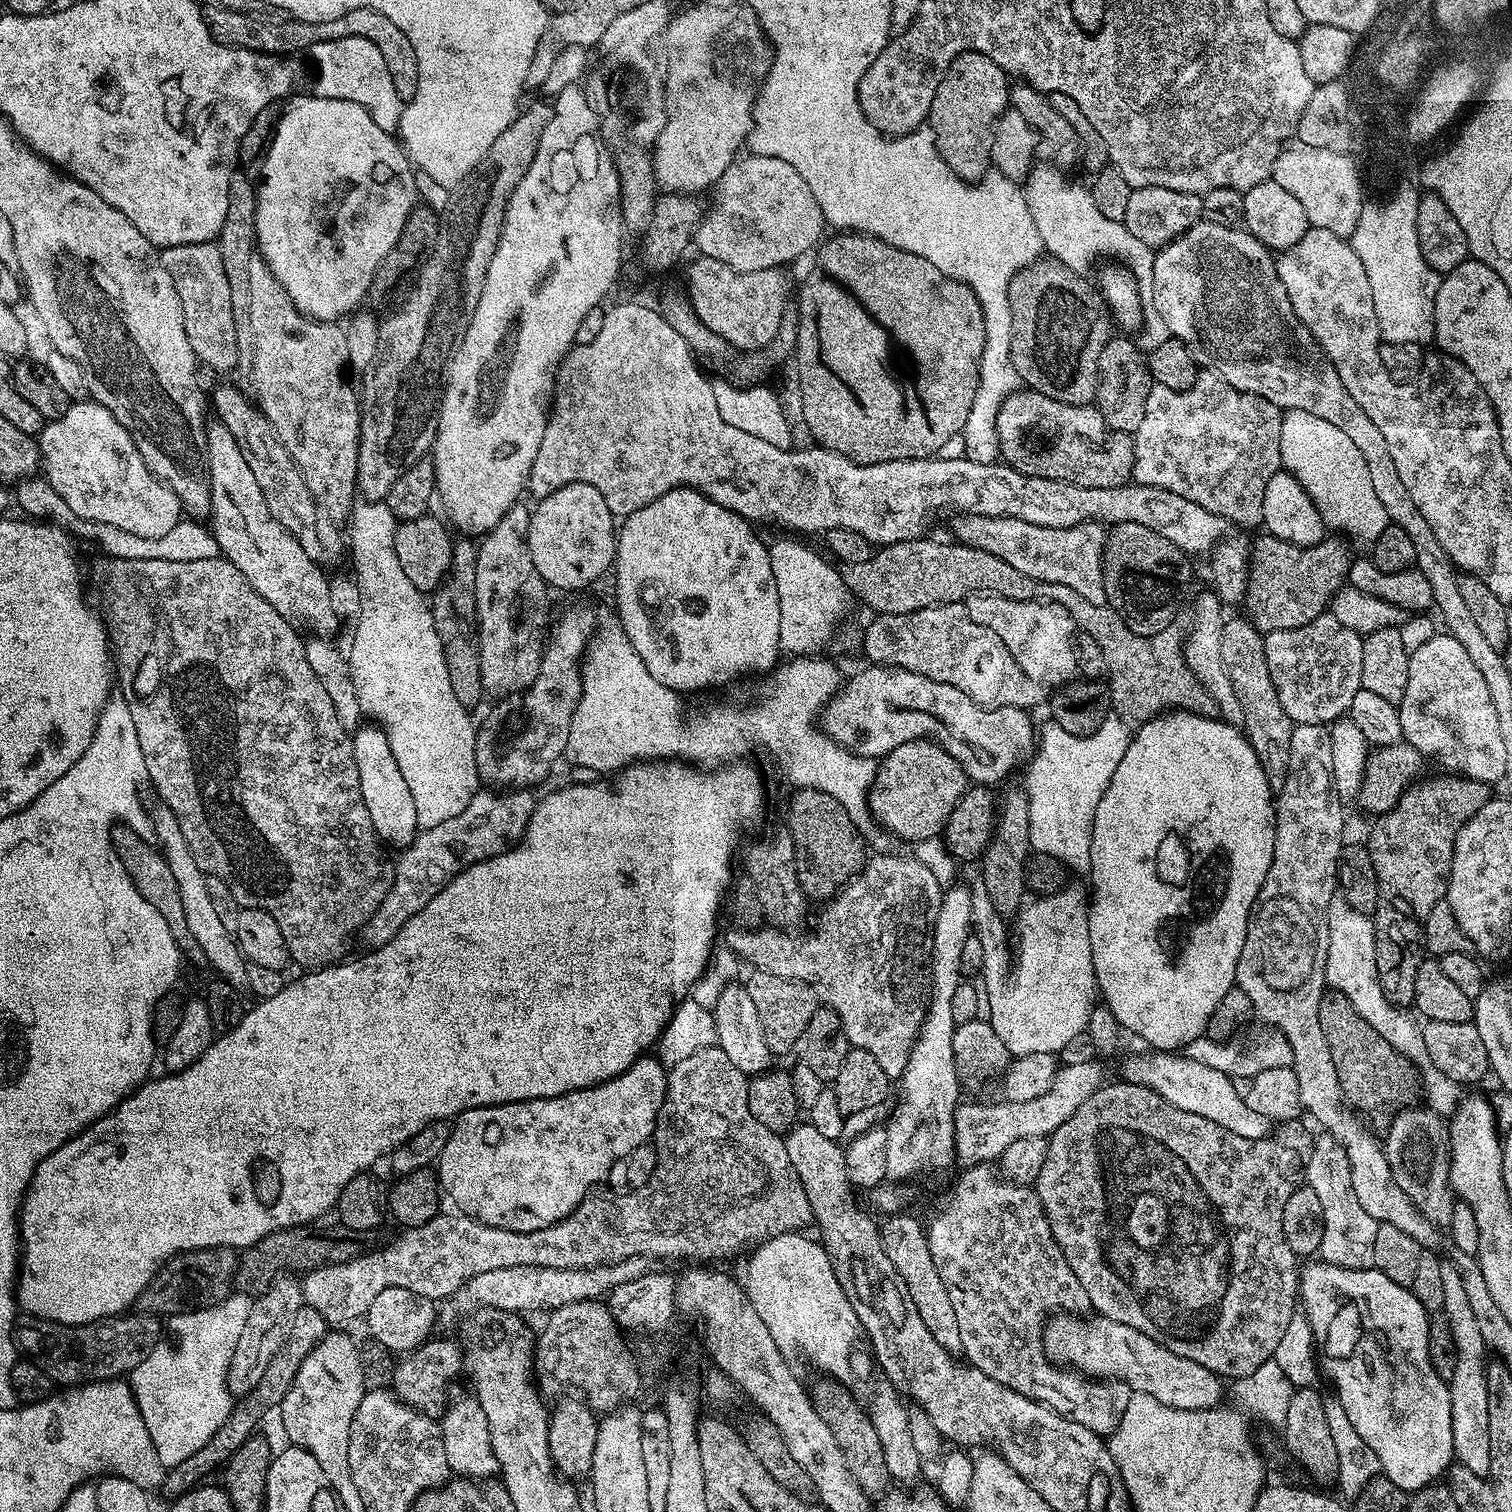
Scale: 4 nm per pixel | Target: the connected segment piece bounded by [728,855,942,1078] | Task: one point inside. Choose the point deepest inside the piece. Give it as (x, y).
(869, 957)

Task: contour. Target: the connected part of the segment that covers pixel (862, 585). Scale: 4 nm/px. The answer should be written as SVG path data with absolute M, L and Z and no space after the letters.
M928 539L899 540L897 544L890 544L873 551L872 557L866 562L843 565L842 575L849 593L855 599L857 596L866 607L873 608L873 613L881 616L910 614L914 610L922 610L935 604L959 604L977 594L991 594L1018 602L1039 600L1045 604L1061 604L1066 606L1077 629L1090 634L1090 638L1094 638L1094 642L1098 642L1098 647L1102 649L1102 655L1106 657L1108 667L1106 683L1112 694L1112 707L1124 724L1139 726L1169 710L1193 712L1199 716L1215 717L1217 715L1214 698L1210 698L1202 682L1198 682L1198 678L1188 669L1188 664L1184 661L1184 636L1182 628L1180 632L1179 623L1173 622L1170 626L1166 626L1166 630L1153 636L1139 636L1134 634L1134 630L1130 630L1130 626L1126 626L1124 619L1108 607L1107 603L1086 602L1086 598L1082 598L1078 590L1070 590L1070 586L1030 578L1030 574L1022 574L1022 570L1010 566L1010 562L1002 562L1002 558L986 550L978 550L969 544L959 542L943 544L940 540Z

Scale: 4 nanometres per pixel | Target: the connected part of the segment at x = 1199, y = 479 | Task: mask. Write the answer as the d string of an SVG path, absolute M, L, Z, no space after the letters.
M1204 376L1203 379L1199 380L1192 392L1186 392L1184 395L1177 395L1176 392L1168 391L1168 388L1161 388L1157 383L1153 383L1150 398L1146 398L1146 414L1142 414L1142 423L1138 425L1138 430L1134 434L1136 462L1133 468L1133 475L1135 483L1158 486L1162 490L1182 494L1182 498L1190 498L1190 502L1198 502L1198 506L1218 514L1222 519L1231 522L1233 525L1245 524L1248 528L1254 527L1255 524L1257 526L1263 525L1262 498L1266 498L1266 482L1270 482L1270 478L1274 478L1274 474L1281 471L1282 468L1280 463L1280 443L1282 442L1283 421L1284 412L1274 402L1270 402L1253 392L1243 392L1238 389L1232 391L1232 388L1228 388L1228 385L1221 383L1215 376Z

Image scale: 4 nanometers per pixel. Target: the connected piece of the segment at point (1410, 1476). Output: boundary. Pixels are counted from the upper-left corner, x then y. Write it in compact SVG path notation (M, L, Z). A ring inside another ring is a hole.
M1308 1262L1305 1264L1308 1265L1305 1268L1303 1265L1300 1272L1298 1304L1302 1309L1302 1315L1308 1320L1309 1326L1312 1328L1312 1338L1315 1351L1318 1353L1319 1367L1322 1369L1323 1375L1325 1372L1332 1379L1333 1386L1336 1387L1335 1399L1340 1401L1342 1410L1346 1410L1350 1422L1354 1425L1354 1430L1358 1430L1360 1437L1366 1441L1366 1446L1370 1446L1370 1450L1374 1450L1374 1454L1378 1454L1380 1471L1387 1480L1394 1482L1394 1486L1407 1492L1417 1492L1420 1488L1435 1485L1439 1481L1436 1479L1439 1476L1441 1479L1452 1467L1456 1451L1454 1450L1454 1426L1452 1425L1452 1411L1450 1410L1449 1381L1440 1377L1438 1370L1434 1370L1434 1366L1430 1362L1430 1346L1428 1345L1430 1314L1424 1309L1422 1302L1418 1302L1418 1298L1414 1298L1411 1288L1403 1288L1398 1282L1386 1278L1386 1274L1382 1274L1374 1266L1371 1268L1343 1268L1325 1262Z

